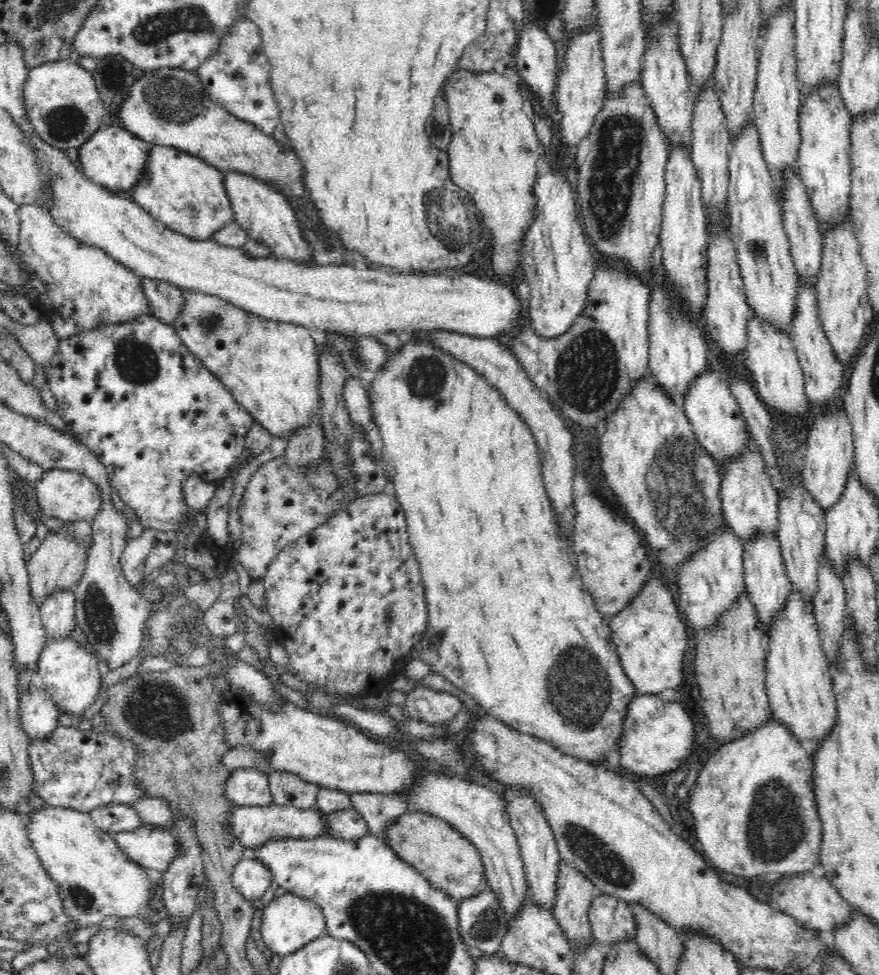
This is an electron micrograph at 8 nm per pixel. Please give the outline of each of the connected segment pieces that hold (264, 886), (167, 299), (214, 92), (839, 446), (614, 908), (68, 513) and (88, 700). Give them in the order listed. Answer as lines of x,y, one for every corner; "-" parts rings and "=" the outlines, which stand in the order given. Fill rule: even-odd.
245,855
243,860
236,864
232,878
235,889
250,901
261,897
270,888
273,880
270,869
250,855
=
144,277
141,287
150,313
157,320
173,326
184,308
184,290
166,281
=
245,16
236,20
228,36
224,36
220,46
216,48
216,54
204,60
204,64
200,64
195,72
210,100
222,105
232,116
253,124
264,134
271,136
280,123
281,112
271,87
270,71
269,60
263,51
260,29
=
842,399
832,409
826,409
816,418
810,428
806,442
805,464
801,471
802,482
816,504
828,510
843,495
849,472
852,470
855,446
852,423
=
595,892
591,903
588,920
598,944
606,946
622,939
632,939
636,943
636,921
628,902
=
60,469
44,471
33,490
41,512
48,518
59,518
66,522
93,520
101,511
99,488
79,472
=
72,636
66,639
48,637
37,664
37,673
42,678
47,696
58,705
61,712
80,716
100,696
100,677
103,669
99,660

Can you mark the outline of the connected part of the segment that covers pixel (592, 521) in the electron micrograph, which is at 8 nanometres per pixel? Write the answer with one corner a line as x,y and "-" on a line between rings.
582,494
573,500
575,520
572,528
572,549
576,555
575,567
580,572
583,587
592,595
596,608
605,617
614,616
635,598
638,591
652,577
652,559
646,554
638,532
625,522
618,514
614,514
610,506
604,504
596,494

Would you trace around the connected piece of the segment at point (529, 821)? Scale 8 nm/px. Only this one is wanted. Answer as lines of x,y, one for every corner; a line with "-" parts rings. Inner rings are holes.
510,790
506,793
506,811
510,819
512,828
520,845
521,857
525,866
528,890
532,893
532,899
537,906
547,912
552,912
554,901
556,900
556,881
559,862
561,861
560,851
558,851
552,827
546,820
544,812
537,804
537,801
528,794
527,790

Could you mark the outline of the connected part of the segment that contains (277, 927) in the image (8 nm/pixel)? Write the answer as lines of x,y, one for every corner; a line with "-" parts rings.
288,892
272,899
262,914
262,940
271,952
280,957
305,947
315,938
325,934
325,928
326,918
318,904

